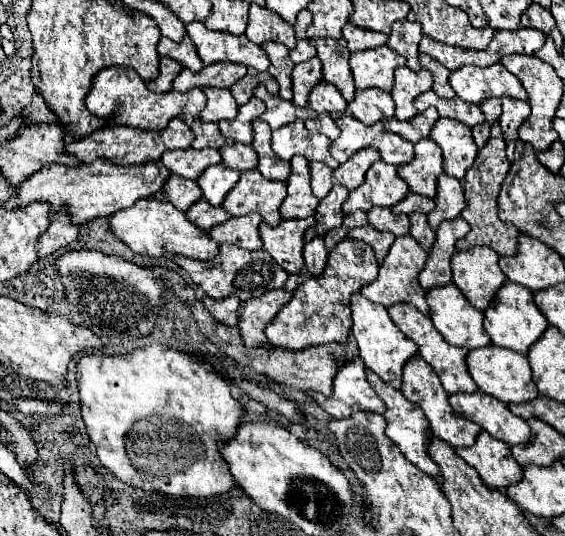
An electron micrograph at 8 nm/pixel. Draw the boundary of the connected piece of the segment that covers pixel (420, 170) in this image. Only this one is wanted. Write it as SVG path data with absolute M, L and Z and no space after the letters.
M425 138L415 144L415 160L399 166L399 176L409 184L411 192L435 198L437 196L437 176L443 172L441 148Z

